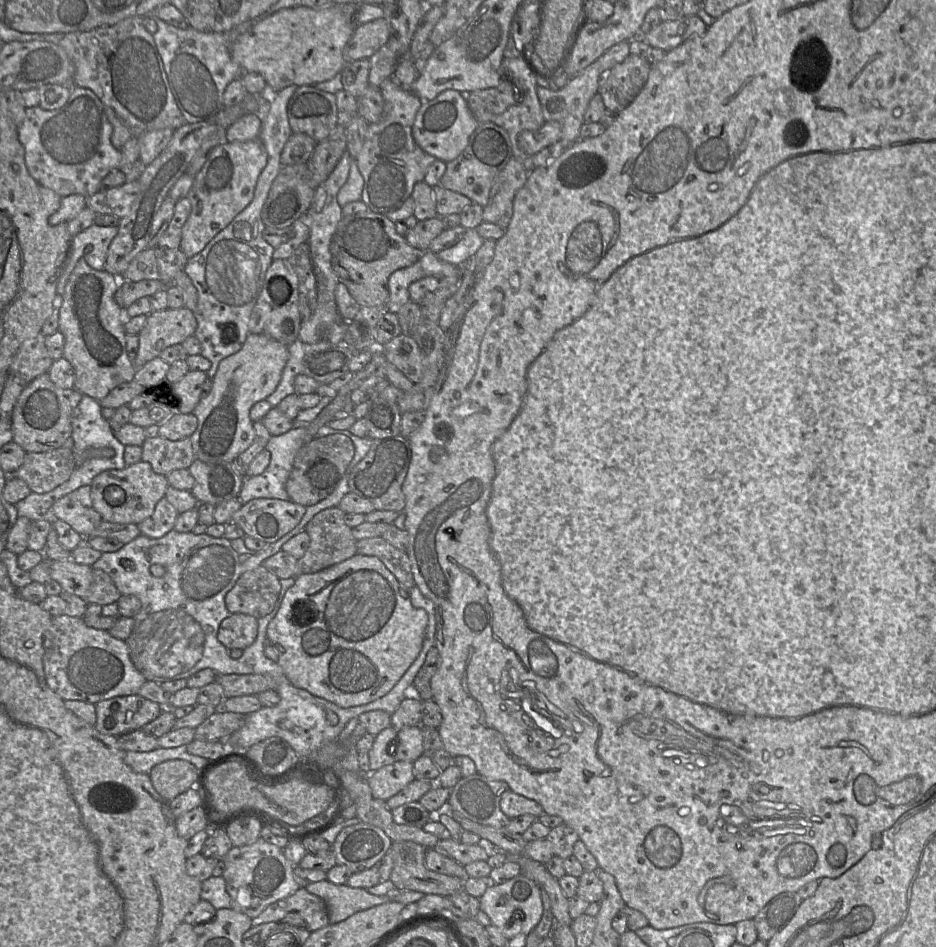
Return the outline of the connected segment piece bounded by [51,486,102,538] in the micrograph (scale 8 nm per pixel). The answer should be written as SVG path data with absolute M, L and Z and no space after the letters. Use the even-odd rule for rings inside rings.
M82 486L58 499L51 507L51 517L65 521L83 538L88 538L102 522L93 507L90 486Z

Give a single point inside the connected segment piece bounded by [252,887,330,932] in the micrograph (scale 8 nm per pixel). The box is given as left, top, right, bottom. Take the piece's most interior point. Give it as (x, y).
(303, 909)

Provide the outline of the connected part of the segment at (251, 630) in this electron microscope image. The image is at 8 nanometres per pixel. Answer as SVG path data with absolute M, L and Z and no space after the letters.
M233 613L221 622L217 638L228 650L244 650L253 644L257 633L256 618L247 614Z

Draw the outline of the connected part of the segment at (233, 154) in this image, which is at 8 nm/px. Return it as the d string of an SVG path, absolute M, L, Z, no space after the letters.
M260 138L233 141L213 147L188 193L191 213L182 230L180 249L189 258L206 245L253 200L259 175L267 165L267 152Z

